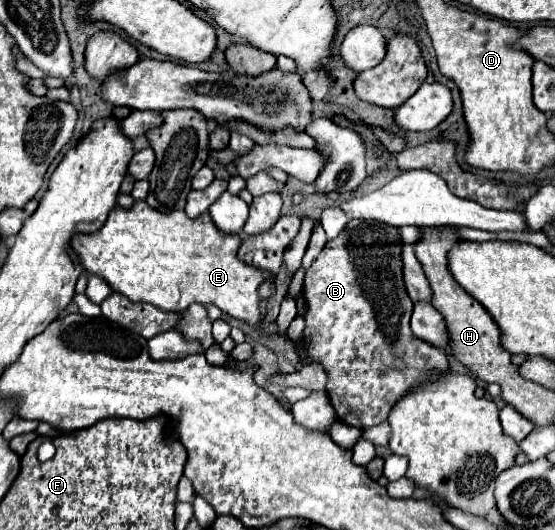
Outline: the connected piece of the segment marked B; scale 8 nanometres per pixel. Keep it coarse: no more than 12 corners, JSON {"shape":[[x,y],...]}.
{"shape":[[395,227],[305,273],[303,345],[339,421],[383,423],[445,351],[409,329]]}

